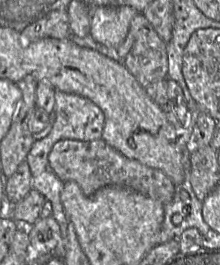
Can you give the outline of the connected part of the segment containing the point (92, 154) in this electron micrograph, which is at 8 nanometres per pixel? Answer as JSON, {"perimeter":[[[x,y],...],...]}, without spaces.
{"perimeter":[[[101,138],[92,141],[60,140],[53,145],[48,162],[62,182],[75,181],[87,196],[93,195],[103,187],[118,185],[165,204],[173,199],[176,192],[176,185],[163,171],[124,156]]]}

